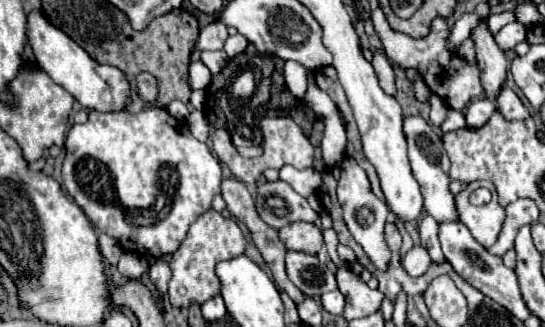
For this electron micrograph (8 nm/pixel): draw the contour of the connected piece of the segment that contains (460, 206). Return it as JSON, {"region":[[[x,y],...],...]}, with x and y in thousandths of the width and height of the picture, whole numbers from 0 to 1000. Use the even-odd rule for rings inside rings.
{"region":[[[868,554],[842,596],[835,596],[835,627],[842,645],[842,670],[857,688],[864,719],[886,755],[901,755],[916,725],[916,706],[919,706],[919,688],[927,670],[927,639],[912,621],[908,602],[890,627],[879,627],[879,633],[864,627],[861,578],[875,578],[875,572],[894,572],[901,590],[908,590],[908,572],[897,554]]]}

